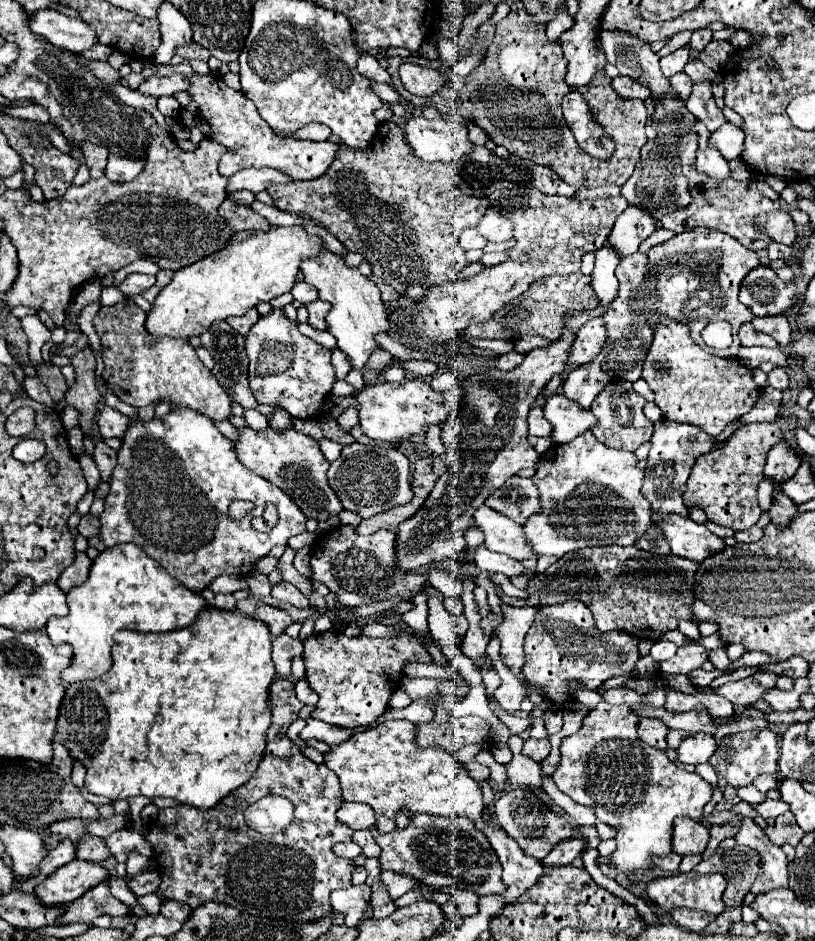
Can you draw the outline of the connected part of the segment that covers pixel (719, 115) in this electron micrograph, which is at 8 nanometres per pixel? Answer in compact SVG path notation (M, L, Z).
M709 82L693 84L693 94L685 102L685 106L689 108L689 112L697 120L701 120L709 128L709 132L715 132L717 128L721 128L727 122L725 116L723 116L723 112L715 106L715 100L711 96L711 84Z

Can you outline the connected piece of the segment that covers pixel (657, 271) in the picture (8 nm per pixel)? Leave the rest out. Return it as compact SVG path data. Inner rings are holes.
M697 228L697 232L683 232L683 234L677 234L675 238L671 238L671 240L667 240L667 242L663 242L663 244L657 244L657 246L653 246L649 252L645 252L645 254L633 254L633 256L627 256L625 260L621 260L619 262L619 266L617 266L617 270L615 270L615 276L617 276L617 280L619 280L619 294L617 294L617 298L613 300L613 304L609 306L609 310L601 316L603 318L603 322L605 322L605 328L607 328L607 342L603 344L603 348L601 348L601 352L591 360L591 362L587 362L587 364L581 364L581 366L575 366L569 374L567 374L567 378L565 378L565 382L563 382L563 396L565 398L569 398L569 400L577 400L577 404L581 404L583 408L589 408L591 404L593 404L593 400L595 400L595 396L609 384L609 382L613 382L613 380L629 380L629 382L637 382L639 378L641 378L641 370L643 370L643 360L645 360L645 356L647 356L647 352L649 352L649 346L651 346L651 342L653 342L653 332L655 332L655 328L657 328L657 324L659 324L659 320L661 320L661 316L669 316L671 320L675 320L675 322L681 322L681 324L685 324L685 326L689 326L689 332L691 332L691 338L705 350L705 352L709 352L707 350L707 346L705 346L705 342L703 342L703 338L701 338L701 332L703 332L703 328L709 324L709 322L715 322L715 320L725 320L725 322L729 322L731 326L733 326L733 346L731 346L731 350L729 350L729 354L719 354L721 358L737 358L737 350L739 350L739 346L741 346L741 342L739 342L739 338L737 338L737 330L739 330L739 326L743 324L743 322L747 322L747 320L751 320L751 316L749 316L749 308L745 308L741 302L739 302L739 288L741 288L741 282L743 282L743 278L753 270L753 268L757 268L759 266L759 258L757 258L757 254L755 252L751 252L751 250L747 250L745 246L741 246L741 244L737 244L737 240L733 240L731 236L725 236L725 234L721 234L721 232L713 232L711 228ZM657 258L665 258L665 262L661 262L661 264L655 264L655 260Z

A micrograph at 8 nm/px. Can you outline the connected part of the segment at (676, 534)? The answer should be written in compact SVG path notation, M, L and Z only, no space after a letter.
M667 516L663 522L663 528L667 526L665 538L669 538L671 550L675 556L703 562L705 558L719 554L727 548L727 544L711 534L705 526L695 524L691 518L683 516Z

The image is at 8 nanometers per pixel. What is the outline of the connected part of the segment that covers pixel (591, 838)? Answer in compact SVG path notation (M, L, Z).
M584 826L579 828L579 838L583 838L587 842L587 846L593 849L597 849L600 844L599 834L594 826Z

